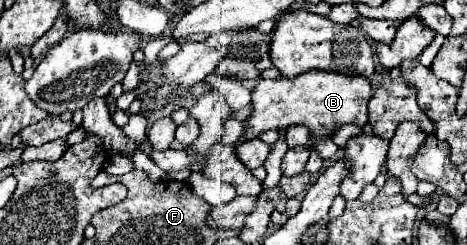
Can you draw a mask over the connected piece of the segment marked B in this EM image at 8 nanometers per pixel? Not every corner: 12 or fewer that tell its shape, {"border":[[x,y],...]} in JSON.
{"border":[[329,71],[261,79],[243,139],[367,123],[371,83]]}

